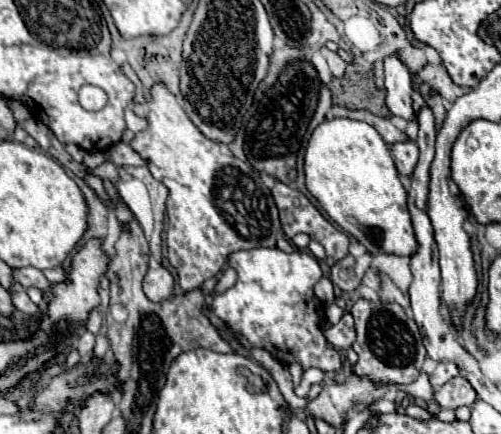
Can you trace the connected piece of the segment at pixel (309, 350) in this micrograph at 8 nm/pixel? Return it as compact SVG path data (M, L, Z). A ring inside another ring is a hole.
M252 249L252 251L236 251L230 255L228 261L236 273L238 281L234 287L230 287L226 293L216 295L212 301L212 313L226 321L226 325L236 333L236 339L246 347L262 347L266 349L274 359L282 361L284 365L300 363L304 369L318 367L322 371L338 371L340 369L340 357L338 353L328 347L328 341L324 339L324 305L316 301L314 297L314 285L322 279L322 271L318 265L318 259L308 255L306 251L292 251L284 253L280 249Z

